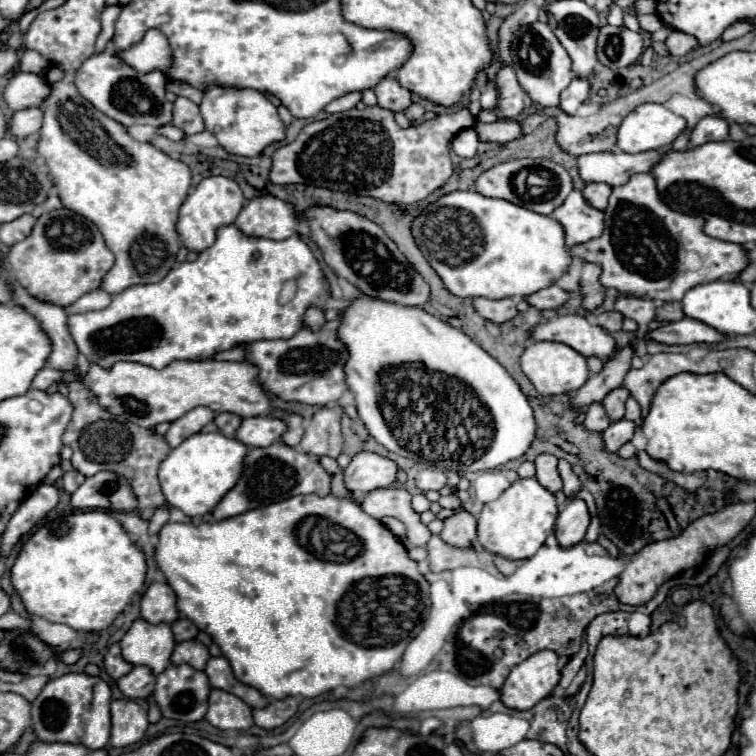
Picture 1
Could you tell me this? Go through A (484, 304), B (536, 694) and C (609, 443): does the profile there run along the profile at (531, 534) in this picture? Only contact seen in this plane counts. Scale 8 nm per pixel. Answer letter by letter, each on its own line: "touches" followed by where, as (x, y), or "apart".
A: apart
B: apart
C: apart

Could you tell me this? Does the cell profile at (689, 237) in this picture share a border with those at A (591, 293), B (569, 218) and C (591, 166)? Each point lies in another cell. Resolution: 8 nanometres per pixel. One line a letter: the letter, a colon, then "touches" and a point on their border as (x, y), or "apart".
A: touches (600, 271)
B: touches (593, 238)
C: touches (631, 177)

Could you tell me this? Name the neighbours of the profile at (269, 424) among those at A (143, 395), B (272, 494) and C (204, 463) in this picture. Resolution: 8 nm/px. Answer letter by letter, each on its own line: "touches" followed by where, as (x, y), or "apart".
A: touches (273, 415)
B: touches (263, 446)
C: touches (241, 442)

